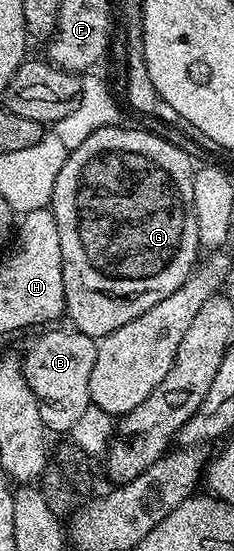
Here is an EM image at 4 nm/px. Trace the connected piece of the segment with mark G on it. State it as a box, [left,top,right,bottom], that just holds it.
[51,125,202,338]

